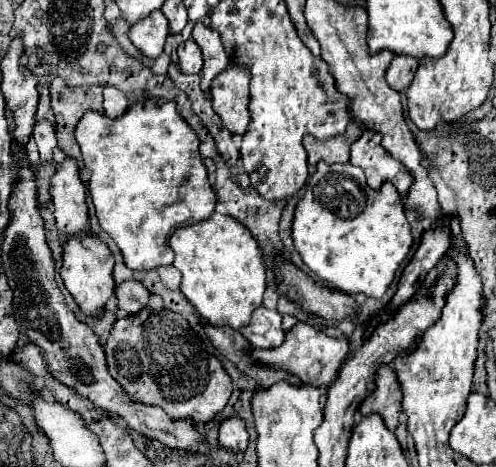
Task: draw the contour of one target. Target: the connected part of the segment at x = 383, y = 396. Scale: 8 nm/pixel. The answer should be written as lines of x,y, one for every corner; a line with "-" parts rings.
387,365
379,367
377,379
375,379
377,389
361,403
359,413
363,417
367,415
381,415
385,425
395,431
399,425
399,413
401,413
401,387
397,383
395,371
391,371

